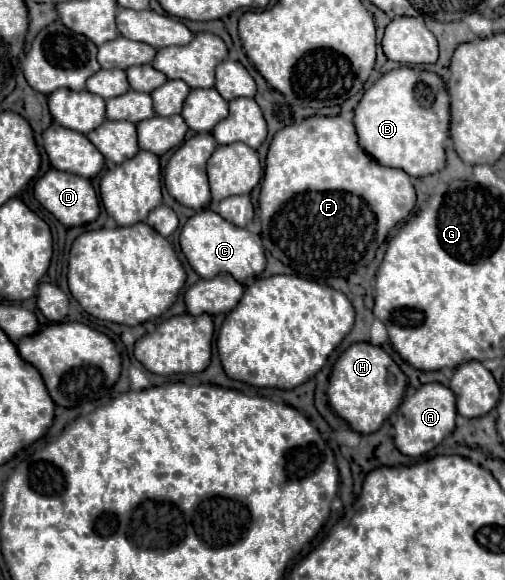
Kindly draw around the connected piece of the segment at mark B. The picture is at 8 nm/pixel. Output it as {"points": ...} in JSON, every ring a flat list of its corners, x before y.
{"points":[[414,68,386,72,364,92,354,114,360,148,378,164,400,168,414,178,436,174,446,166,444,142,450,132,450,98,438,74]]}

